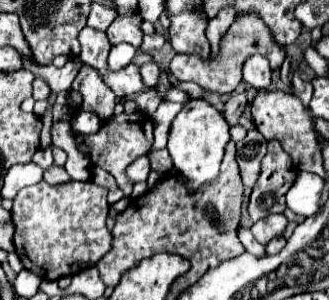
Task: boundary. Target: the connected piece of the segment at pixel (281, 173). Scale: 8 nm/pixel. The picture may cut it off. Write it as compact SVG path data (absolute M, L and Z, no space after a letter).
M278 140L268 142L268 152L262 160L260 176L252 188L248 202L250 222L266 218L274 212L284 212L286 202L284 196L292 186L296 176L296 168L290 156L282 150Z

